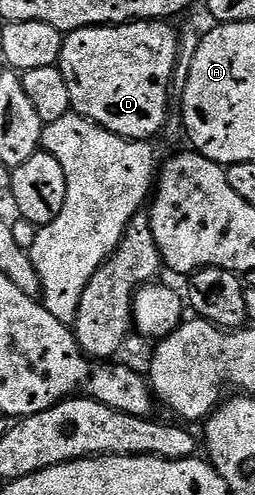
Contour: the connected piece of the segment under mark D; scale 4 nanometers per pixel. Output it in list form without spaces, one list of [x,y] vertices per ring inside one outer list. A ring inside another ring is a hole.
[[[136,20],[110,26],[86,26],[70,31],[64,37],[57,65],[65,76],[65,84],[69,84],[72,111],[84,114],[90,122],[96,122],[120,138],[154,139],[154,134],[158,130],[162,131],[169,122],[167,94],[172,93],[179,46],[180,35],[177,30],[163,20]]]

